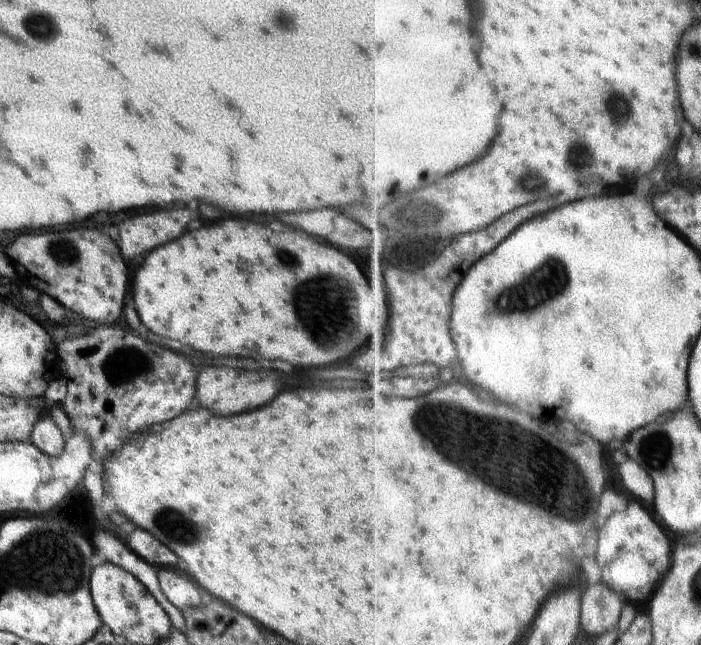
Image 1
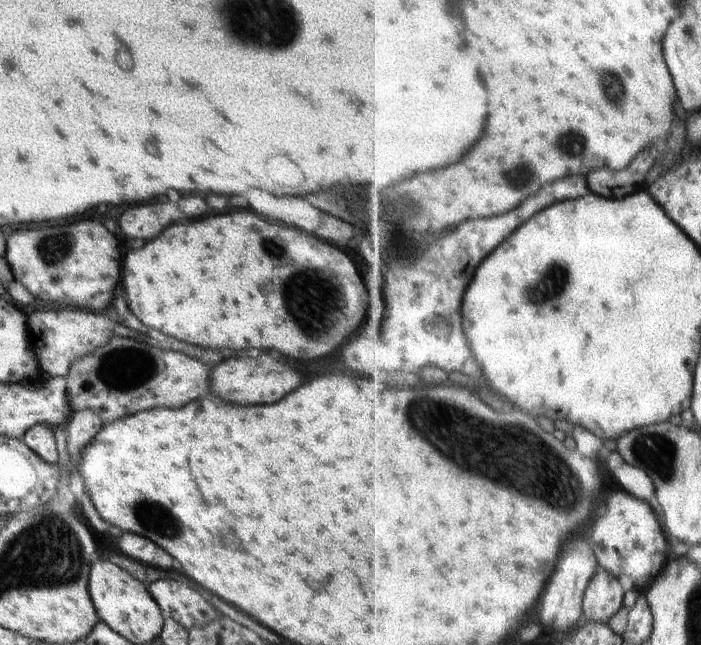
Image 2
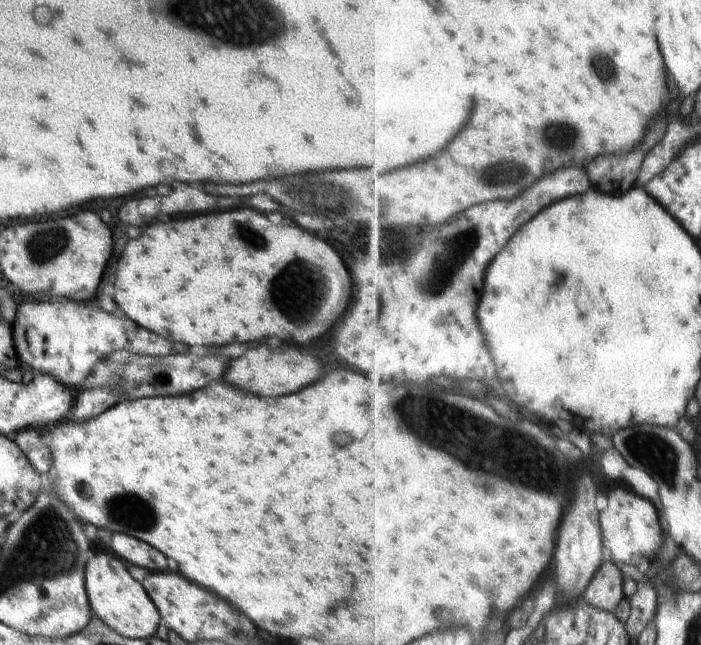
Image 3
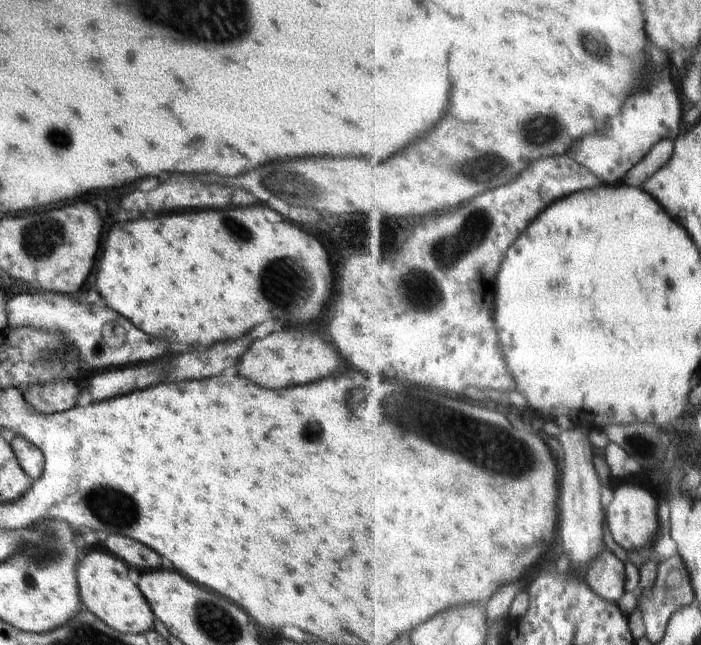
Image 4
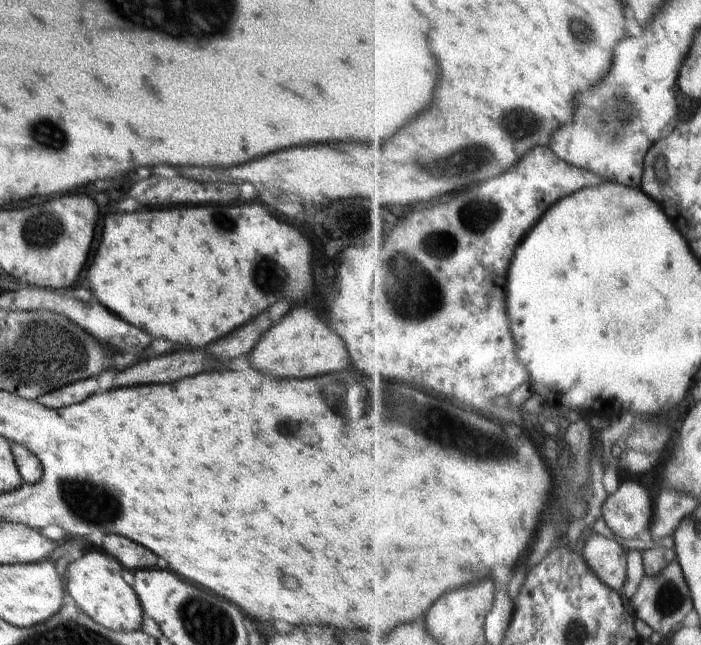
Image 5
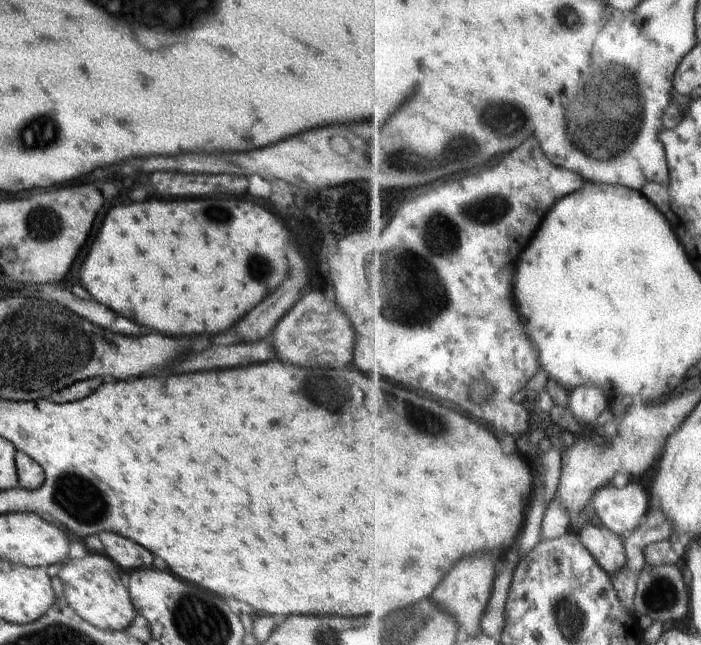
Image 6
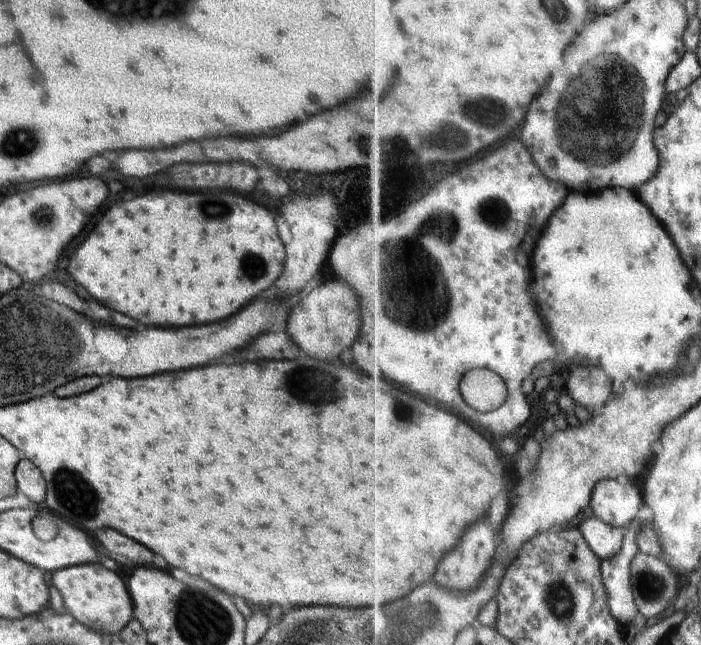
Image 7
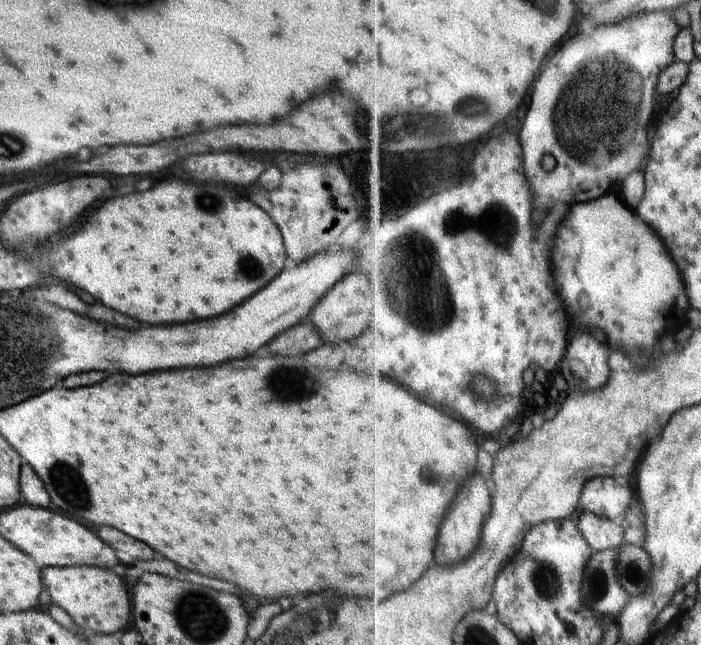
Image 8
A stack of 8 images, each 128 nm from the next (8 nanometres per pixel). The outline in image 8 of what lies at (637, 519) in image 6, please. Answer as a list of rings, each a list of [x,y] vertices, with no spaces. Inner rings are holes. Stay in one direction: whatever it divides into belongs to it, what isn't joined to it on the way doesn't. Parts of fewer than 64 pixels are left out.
[[[602,477],[588,482],[583,492],[583,507],[598,516],[609,518],[618,524],[627,519],[632,506],[632,490],[614,477]]]

